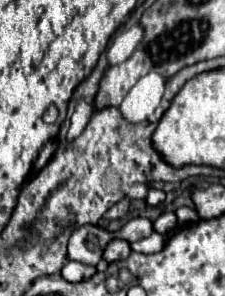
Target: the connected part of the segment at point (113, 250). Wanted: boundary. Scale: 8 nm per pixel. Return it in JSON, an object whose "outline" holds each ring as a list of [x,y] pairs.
{"outline":[[[120,239],[110,241],[110,245],[108,245],[106,251],[104,251],[104,259],[106,259],[108,263],[120,261],[120,259],[122,259],[122,249],[124,249],[124,259],[126,259],[126,257],[132,253],[130,243],[128,243],[128,241],[120,241]]]}

